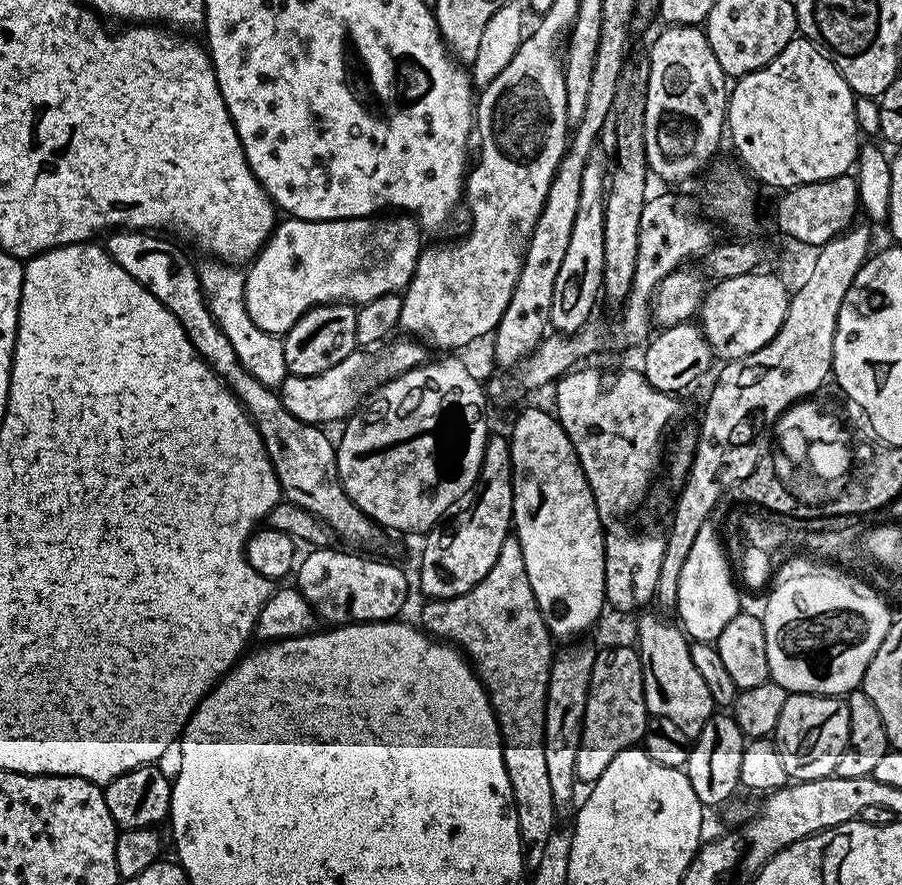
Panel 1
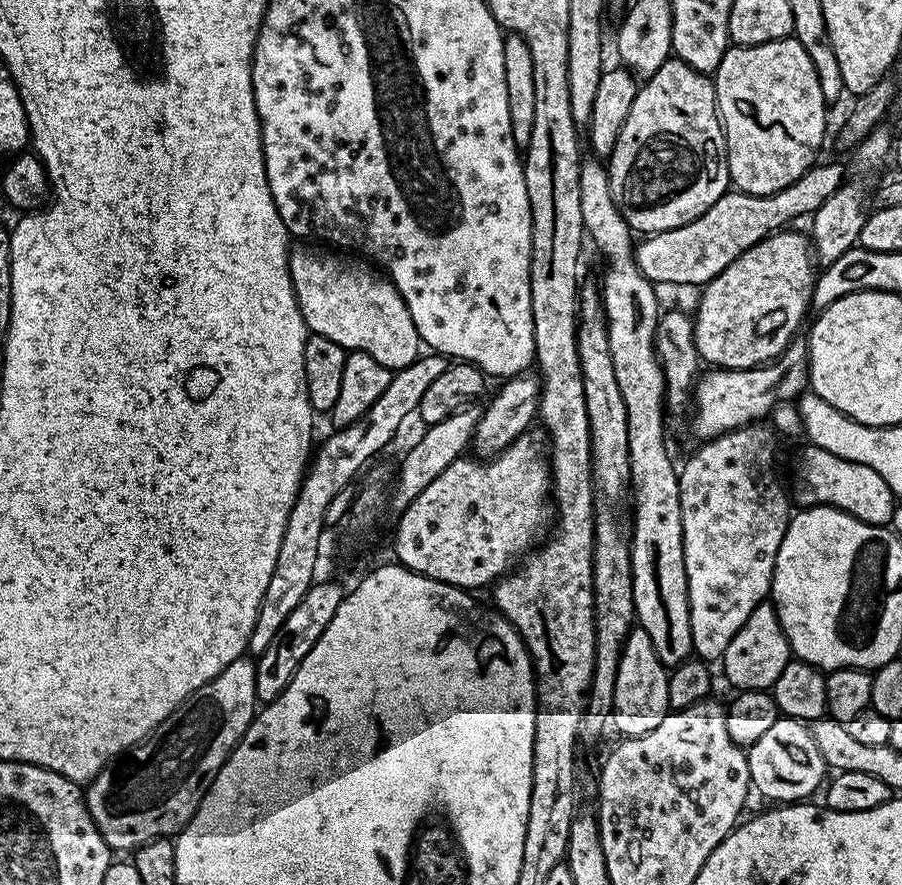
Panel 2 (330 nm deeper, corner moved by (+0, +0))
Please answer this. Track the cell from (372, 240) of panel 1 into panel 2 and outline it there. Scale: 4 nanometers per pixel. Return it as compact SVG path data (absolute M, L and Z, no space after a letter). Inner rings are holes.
M300 242L297 245L297 248L295 245L288 253L288 269L292 289L302 310L302 318L308 323L309 333L330 338L330 342L338 342L338 346L346 350L370 354L374 362L382 362L382 366L393 370L413 364L416 357L421 355L422 341L402 294L393 286L387 275L381 274L363 259L353 258L312 242Z

